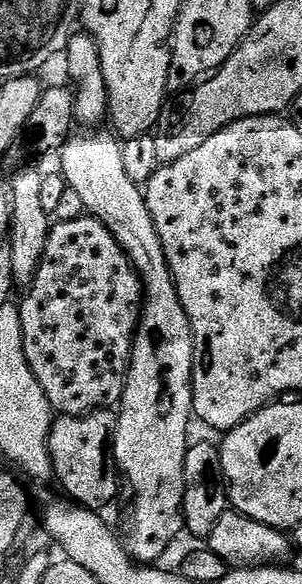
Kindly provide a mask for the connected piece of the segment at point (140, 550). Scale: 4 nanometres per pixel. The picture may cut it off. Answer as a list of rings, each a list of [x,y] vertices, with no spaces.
[[[91,131],[88,137],[72,136],[71,140],[63,146],[61,156],[63,156],[63,169],[61,168],[61,176],[67,181],[67,188],[77,191],[77,196],[81,198],[84,210],[90,216],[95,217],[101,223],[105,223],[105,227],[109,227],[109,231],[117,243],[127,253],[127,258],[131,261],[131,266],[139,273],[139,279],[143,282],[143,313],[139,316],[139,326],[135,332],[135,342],[133,343],[133,351],[131,352],[131,366],[127,372],[127,381],[123,385],[123,397],[119,400],[117,406],[117,416],[115,419],[115,435],[113,438],[113,452],[115,455],[115,464],[122,476],[125,478],[125,485],[131,488],[131,514],[127,517],[127,537],[125,536],[125,548],[133,560],[140,563],[159,563],[163,556],[167,553],[171,541],[175,541],[179,537],[179,532],[184,532],[183,523],[183,496],[185,495],[185,459],[189,448],[189,440],[187,441],[187,428],[193,422],[193,363],[195,362],[195,336],[191,330],[189,323],[189,315],[185,315],[185,307],[181,307],[181,299],[177,295],[177,287],[175,286],[175,276],[171,274],[169,263],[165,259],[165,247],[161,247],[161,239],[157,235],[157,227],[153,223],[153,215],[149,215],[149,207],[147,206],[147,198],[144,190],[133,183],[133,179],[129,179],[129,175],[125,171],[125,159],[123,158],[123,146],[120,138],[114,132],[95,133],[99,131]]]

